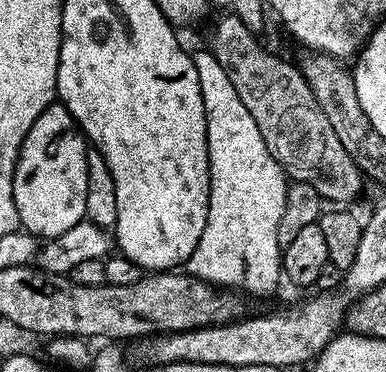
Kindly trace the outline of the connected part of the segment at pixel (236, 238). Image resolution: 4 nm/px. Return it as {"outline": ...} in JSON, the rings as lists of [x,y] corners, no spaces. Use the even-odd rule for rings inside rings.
{"outline":[[[211,50],[191,53],[202,86],[203,109],[208,131],[208,169],[210,198],[206,230],[188,260],[189,276],[228,290],[268,296],[282,284],[282,249],[278,244],[278,222],[281,221],[289,181],[279,162],[270,154],[258,122],[246,110],[238,90],[234,90],[226,70],[218,66]]]}

